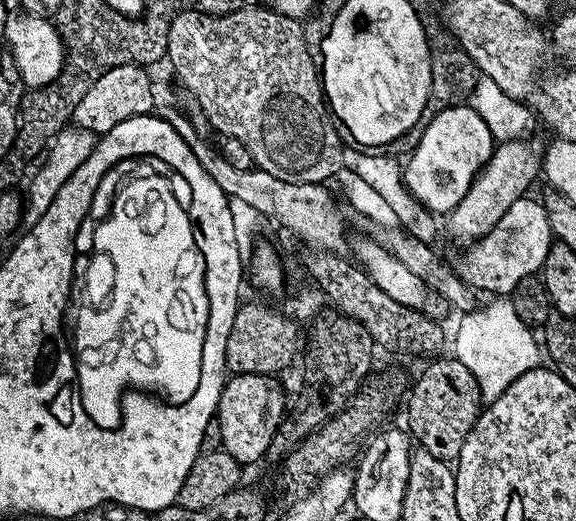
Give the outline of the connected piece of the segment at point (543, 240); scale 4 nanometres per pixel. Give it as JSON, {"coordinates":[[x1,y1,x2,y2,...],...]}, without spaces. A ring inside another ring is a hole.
{"coordinates":[[524,197,513,201,505,217,497,221,494,229,478,241,472,242,475,244,464,253,463,260,457,264,460,280,480,292,492,291,495,294,492,296,507,297,522,279,542,272,553,236,542,202,538,198,531,198]]}

